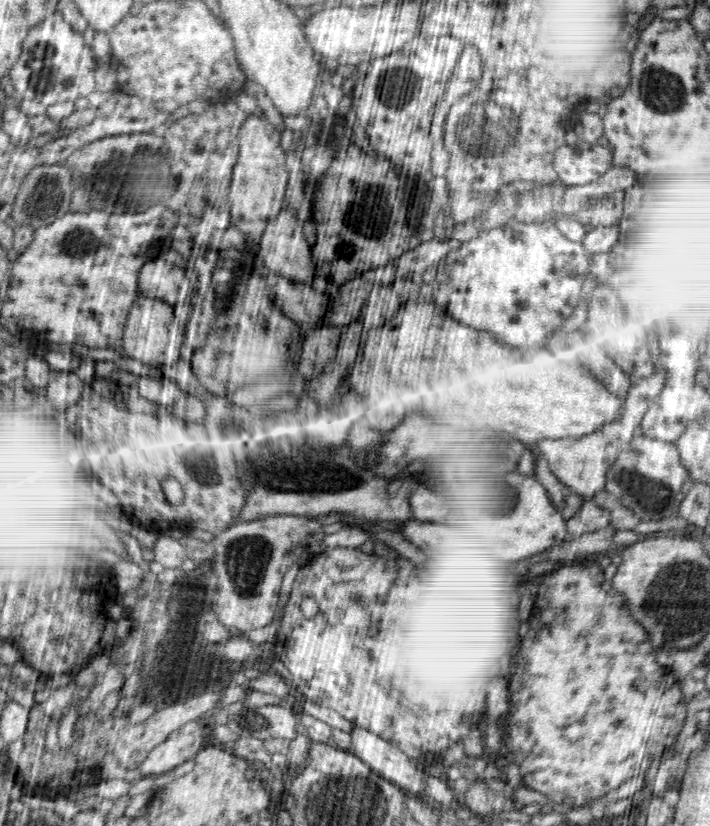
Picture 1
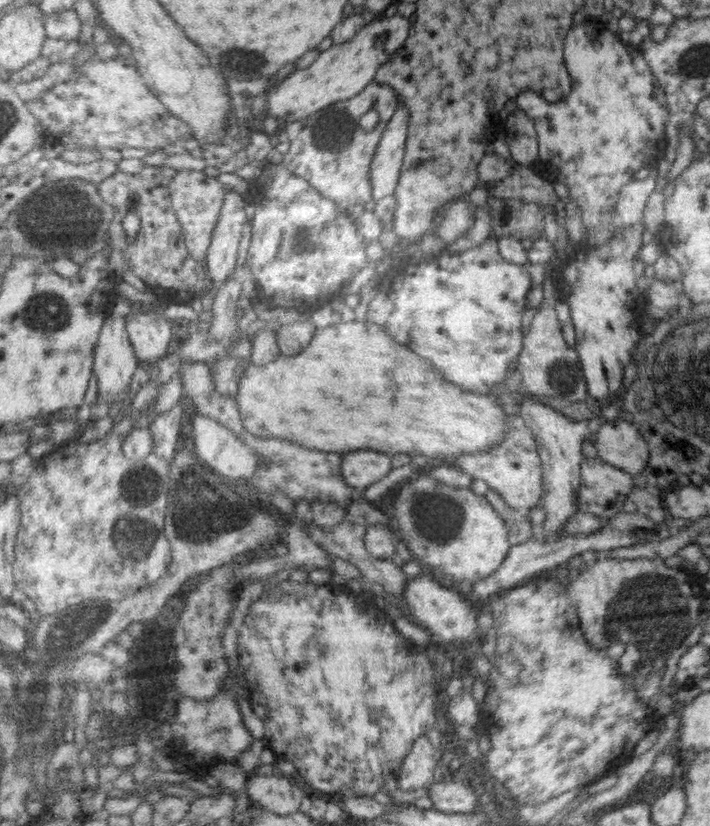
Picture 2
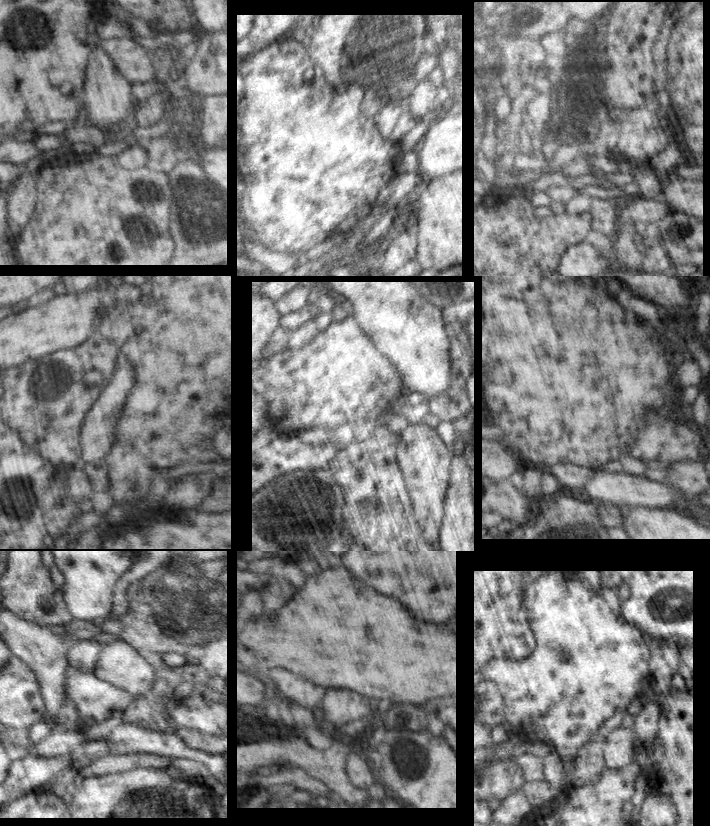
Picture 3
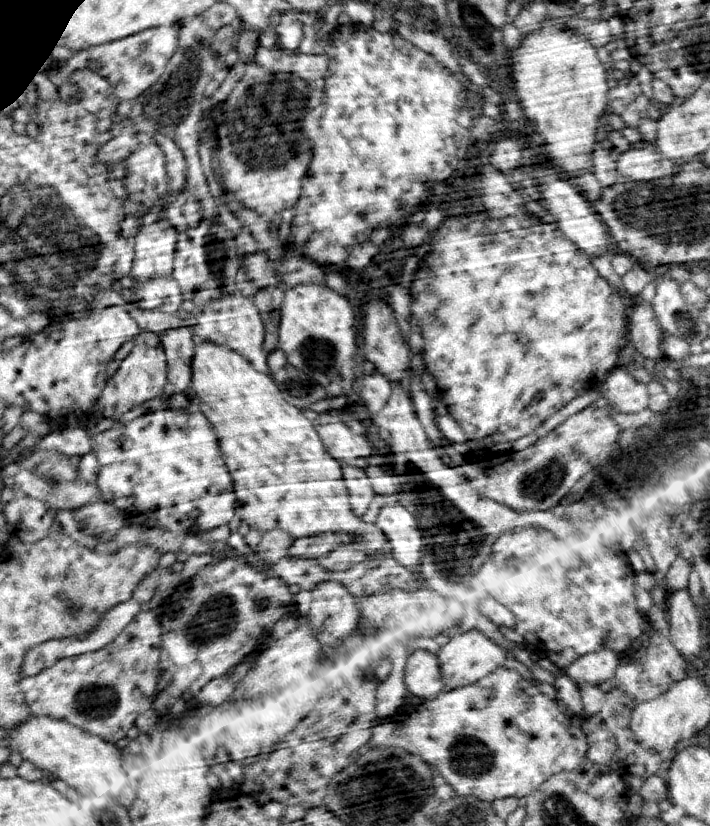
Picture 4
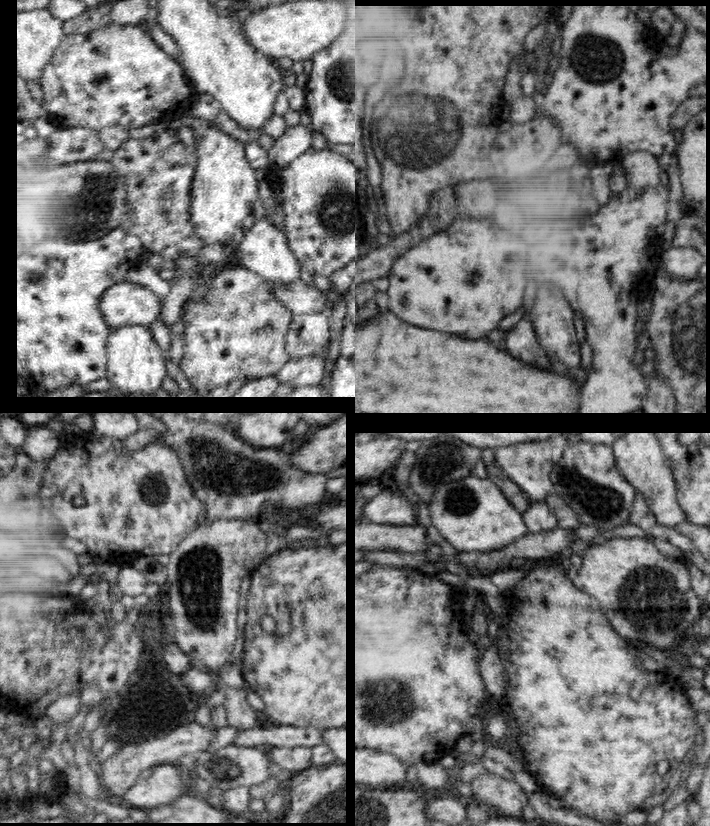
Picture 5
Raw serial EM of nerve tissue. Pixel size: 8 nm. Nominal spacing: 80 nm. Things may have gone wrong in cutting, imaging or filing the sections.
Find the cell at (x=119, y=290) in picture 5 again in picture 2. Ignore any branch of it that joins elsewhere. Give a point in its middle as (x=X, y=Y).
(x=150, y=338)

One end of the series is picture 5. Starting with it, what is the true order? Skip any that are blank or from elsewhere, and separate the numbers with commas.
5, 1, 4, 3, 2

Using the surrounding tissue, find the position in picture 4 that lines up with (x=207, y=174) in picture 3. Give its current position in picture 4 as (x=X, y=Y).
(x=425, y=561)

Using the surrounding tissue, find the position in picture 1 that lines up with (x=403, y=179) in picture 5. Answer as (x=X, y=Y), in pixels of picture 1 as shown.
(x=465, y=173)

